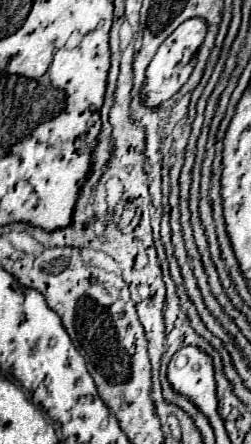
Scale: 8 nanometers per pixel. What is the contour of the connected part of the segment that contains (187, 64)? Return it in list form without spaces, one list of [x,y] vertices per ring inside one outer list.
[[[191,17],[189,21],[183,21],[159,47],[157,55],[153,57],[153,61],[147,67],[147,79],[143,85],[143,91],[147,95],[147,105],[155,107],[161,101],[169,99],[171,95],[175,95],[181,85],[189,79],[189,75],[193,73],[193,67],[197,63],[197,51],[201,47],[201,43],[205,41],[205,33],[207,33],[207,25],[205,21],[201,21],[201,17]]]

